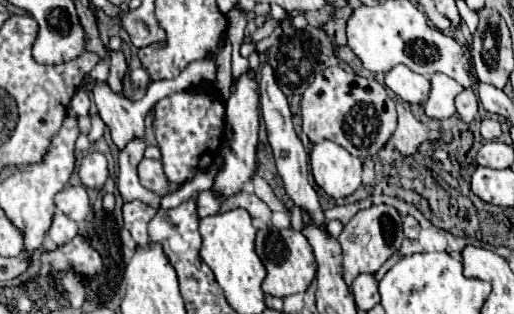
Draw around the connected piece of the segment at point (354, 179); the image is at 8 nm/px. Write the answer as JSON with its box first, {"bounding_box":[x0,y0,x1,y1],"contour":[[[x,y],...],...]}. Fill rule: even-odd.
{"bounding_box":[310,141,362,199],"contour":[[[334,141],[312,147],[310,167],[316,185],[334,199],[348,197],[362,185],[362,161]]]}

